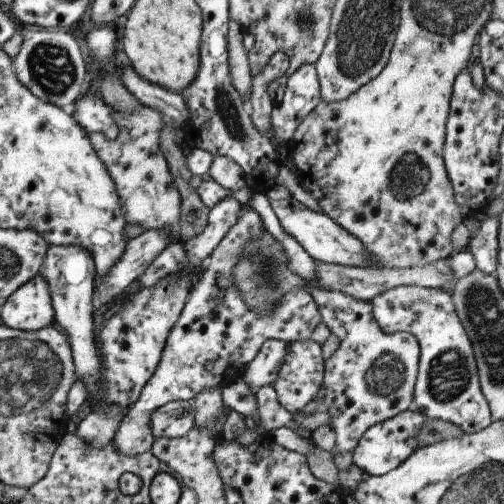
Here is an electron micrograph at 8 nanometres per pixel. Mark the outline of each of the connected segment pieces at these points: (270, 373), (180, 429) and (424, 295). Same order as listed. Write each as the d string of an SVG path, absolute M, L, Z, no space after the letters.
M268 339L256 355L256 358L246 364L246 372L240 377L253 392L262 386L273 386L276 382L282 360L286 356L288 342L282 340Z
M170 401L154 410L150 416L150 428L154 438L178 438L186 436L194 426L195 409L191 401Z
M398 286L398 288L386 290L384 294L372 298L369 302L372 306L374 320L378 322L382 332L391 335L406 331L413 334L420 344L420 360L414 387L414 400L409 409L422 412L429 421L452 422L458 428L462 428L466 434L475 433L490 426L493 423L490 404L488 404L480 386L472 342L470 342L470 338L468 338L468 334L466 334L466 330L458 318L451 294L439 288Z

